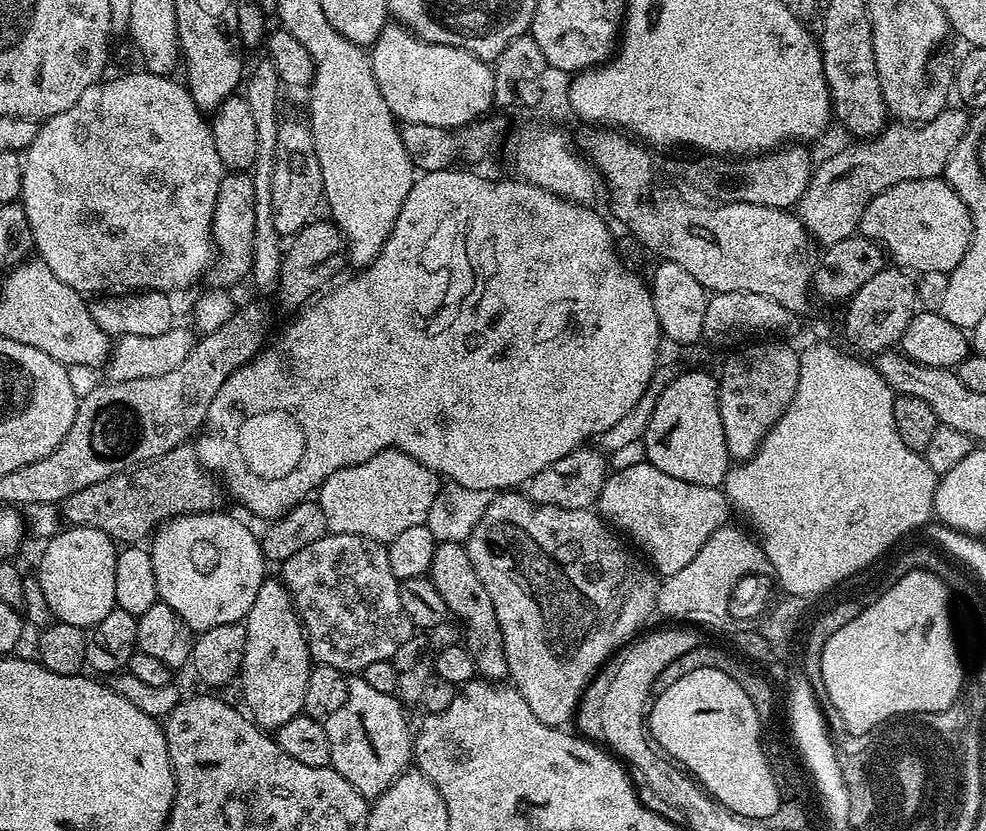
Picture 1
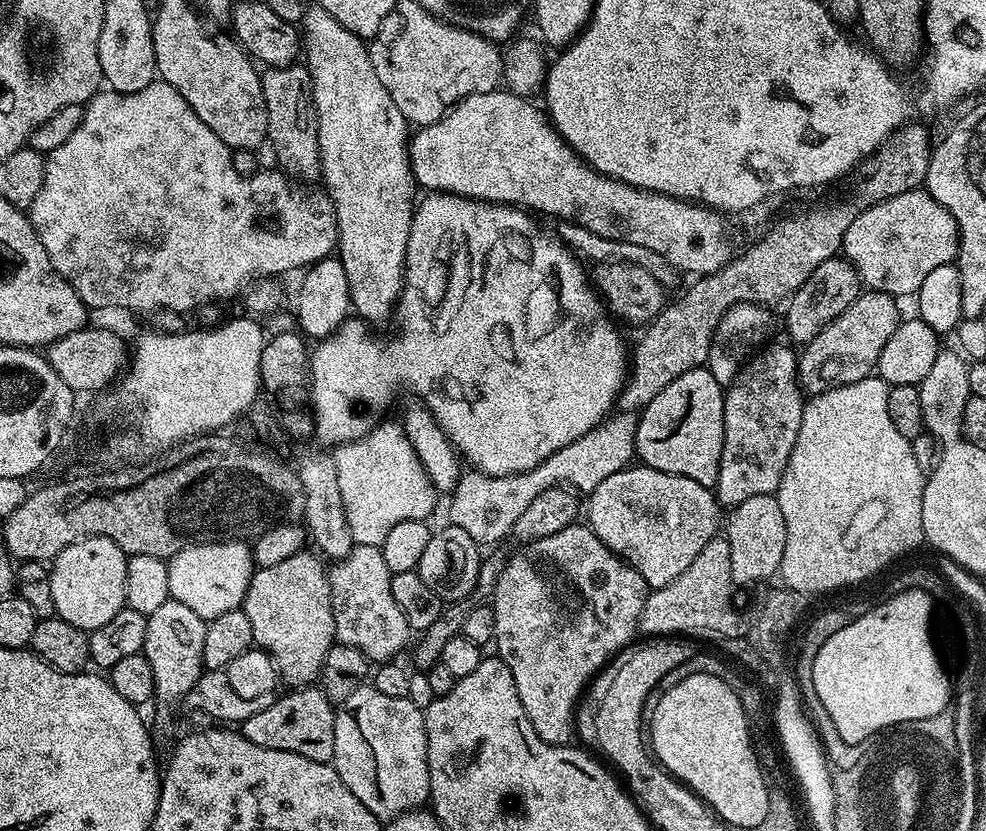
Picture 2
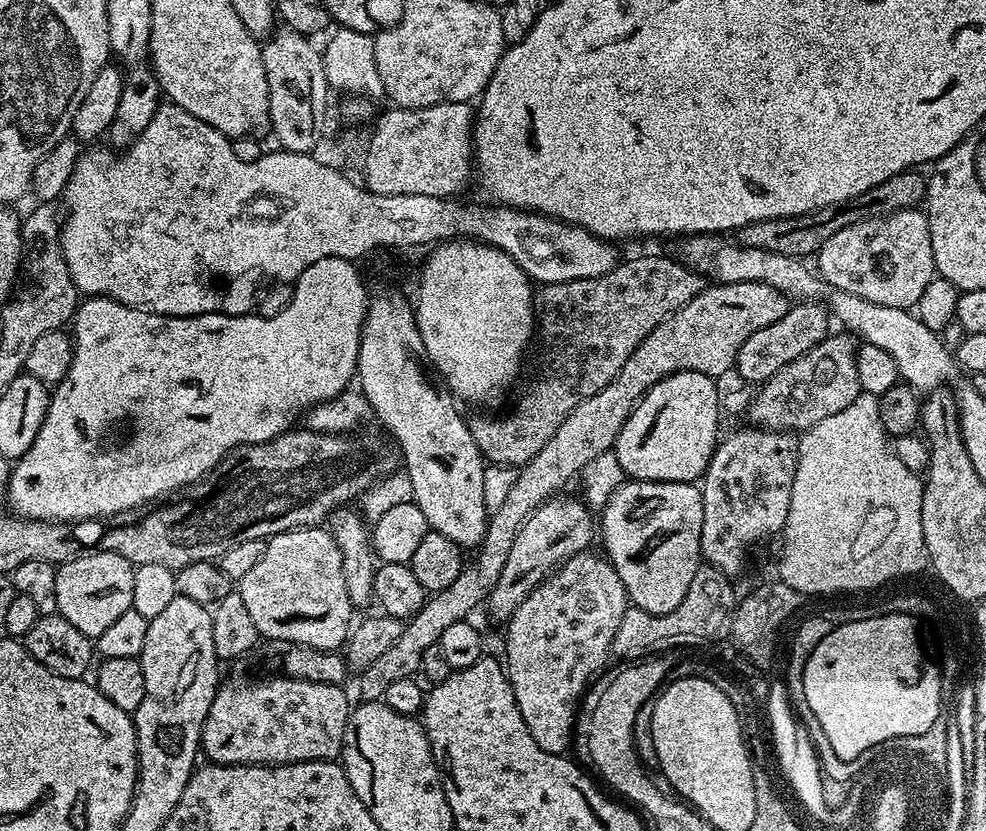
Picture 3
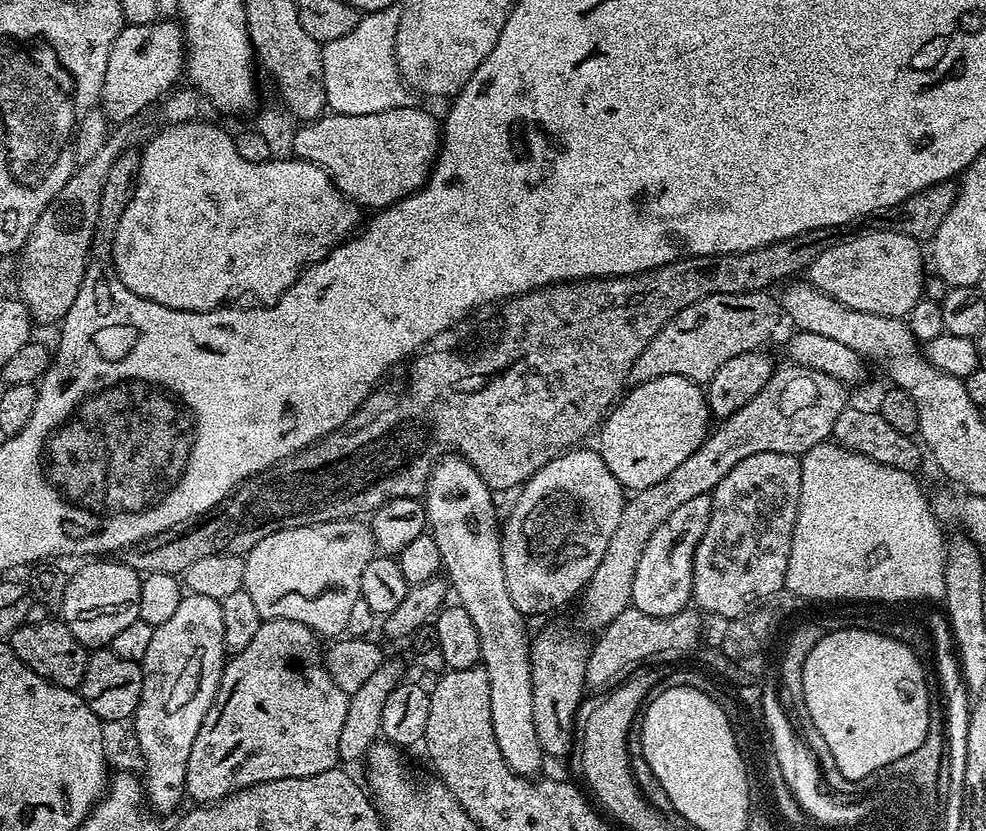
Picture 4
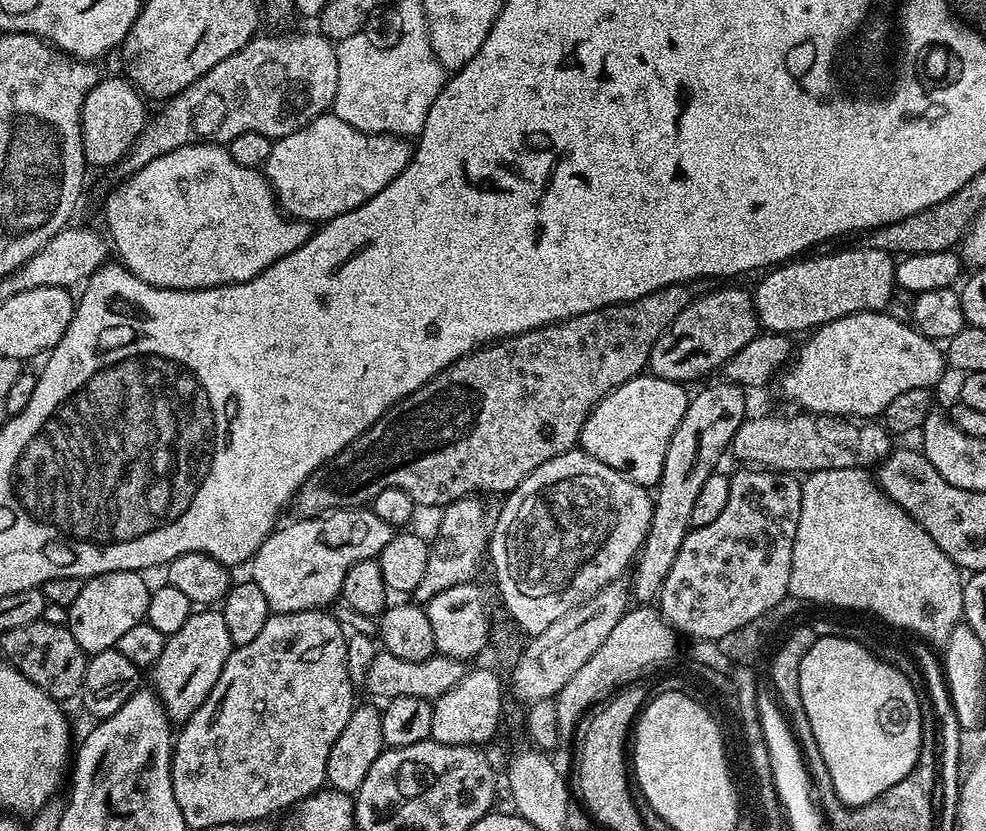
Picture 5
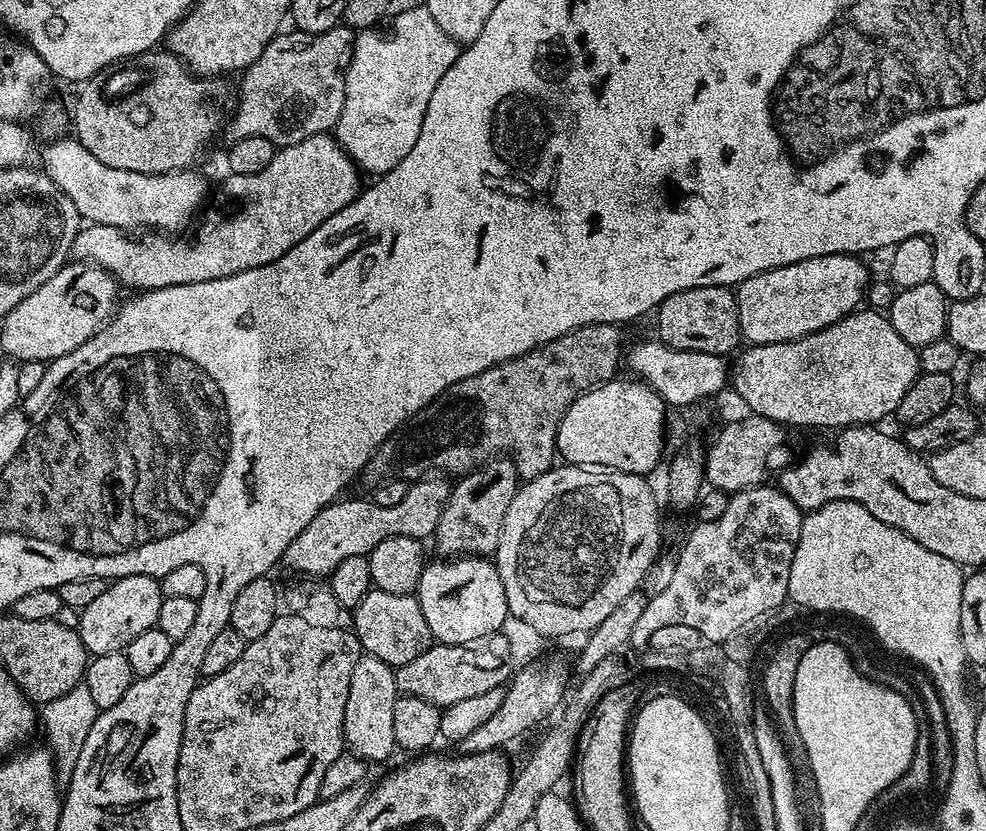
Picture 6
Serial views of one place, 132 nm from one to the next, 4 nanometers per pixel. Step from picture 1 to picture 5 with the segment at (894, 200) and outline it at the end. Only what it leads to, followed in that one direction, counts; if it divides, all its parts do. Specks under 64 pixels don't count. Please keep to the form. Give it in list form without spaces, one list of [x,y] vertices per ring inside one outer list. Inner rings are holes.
[[[867,246],[832,252],[817,260],[796,258],[765,271],[754,291],[756,319],[764,332],[793,334],[829,324],[855,312],[882,312],[893,303],[896,264],[889,253]]]

